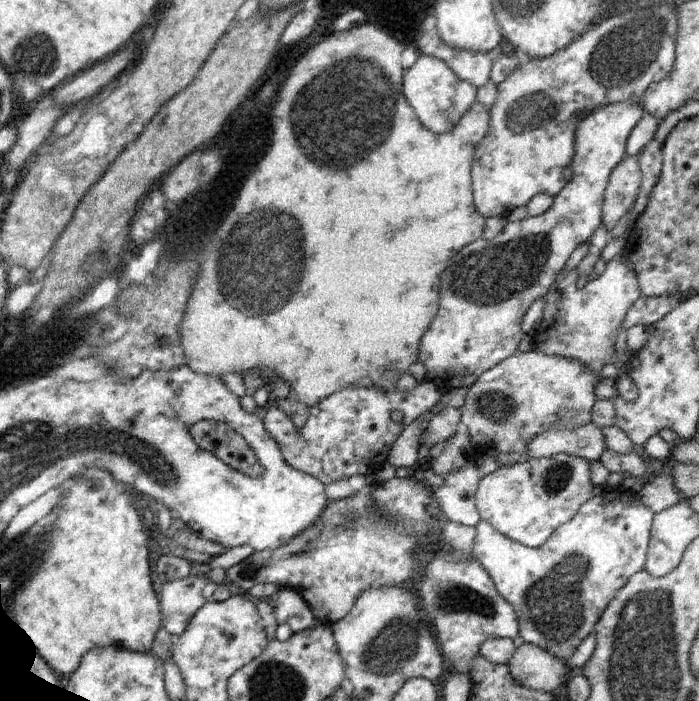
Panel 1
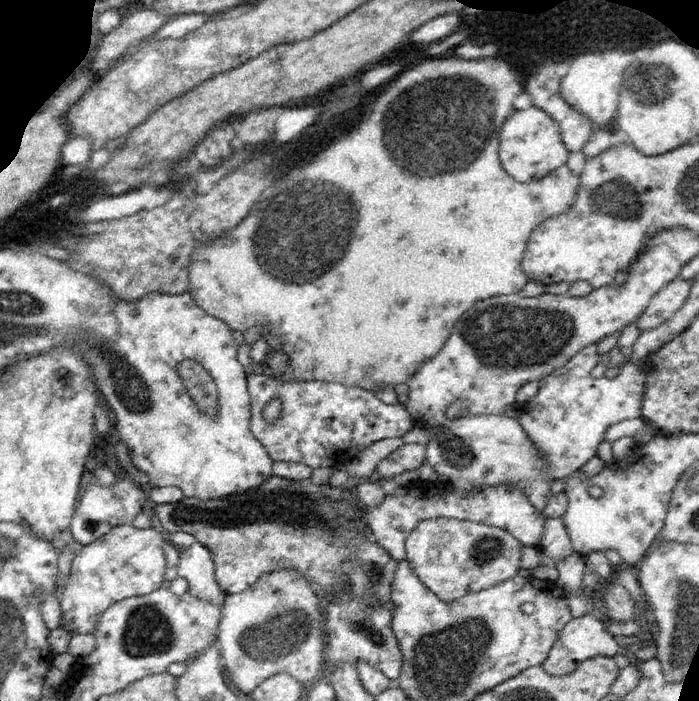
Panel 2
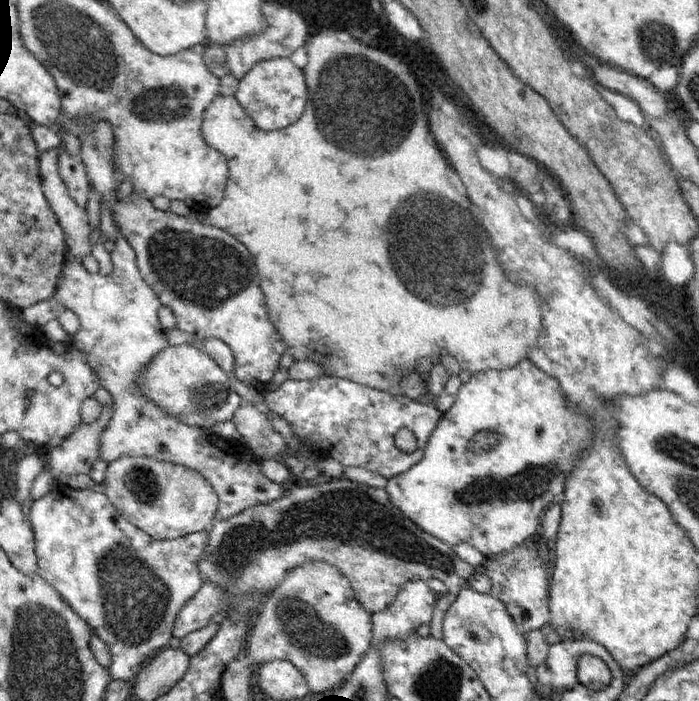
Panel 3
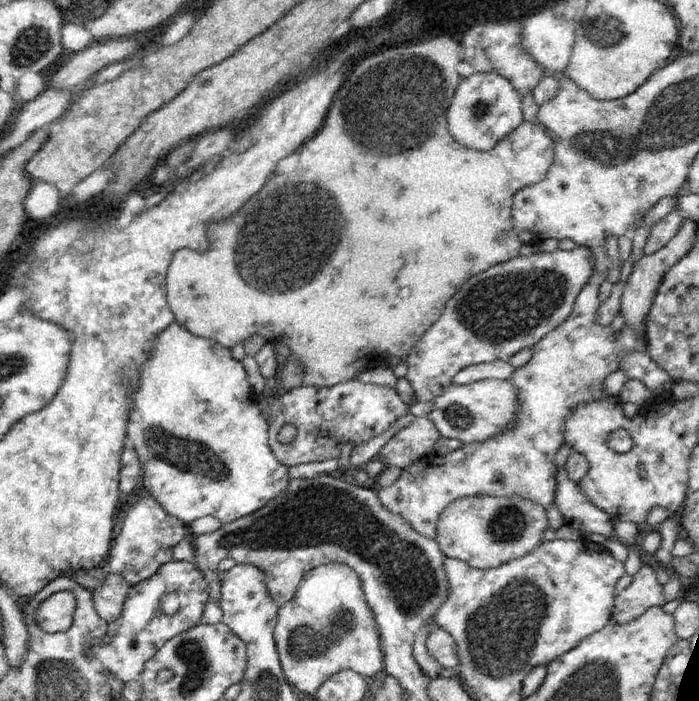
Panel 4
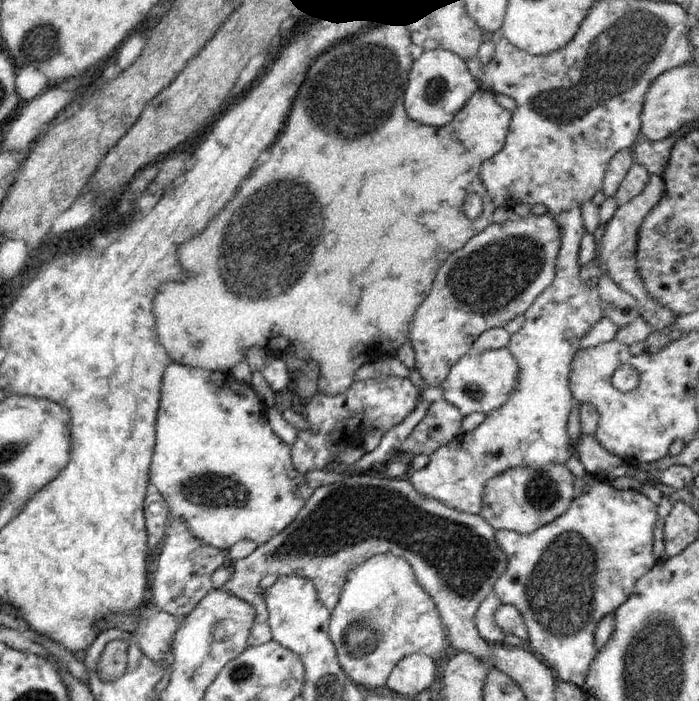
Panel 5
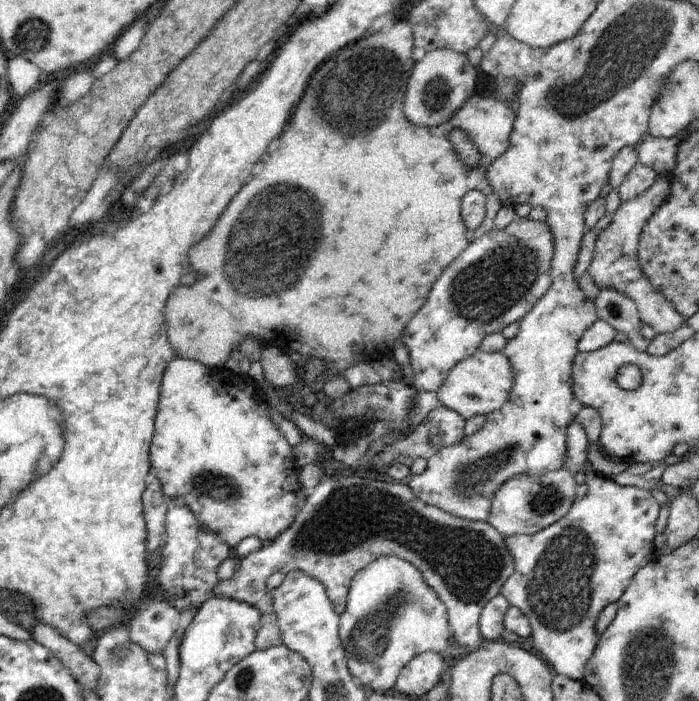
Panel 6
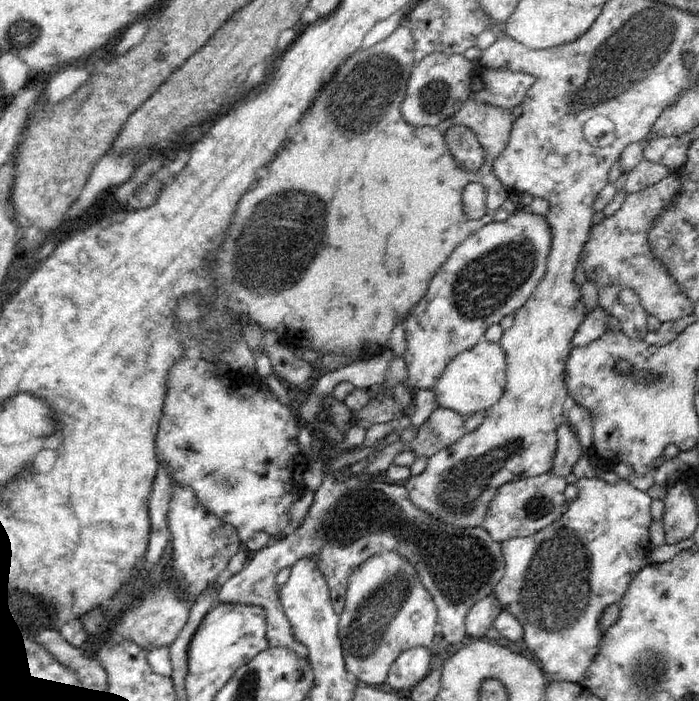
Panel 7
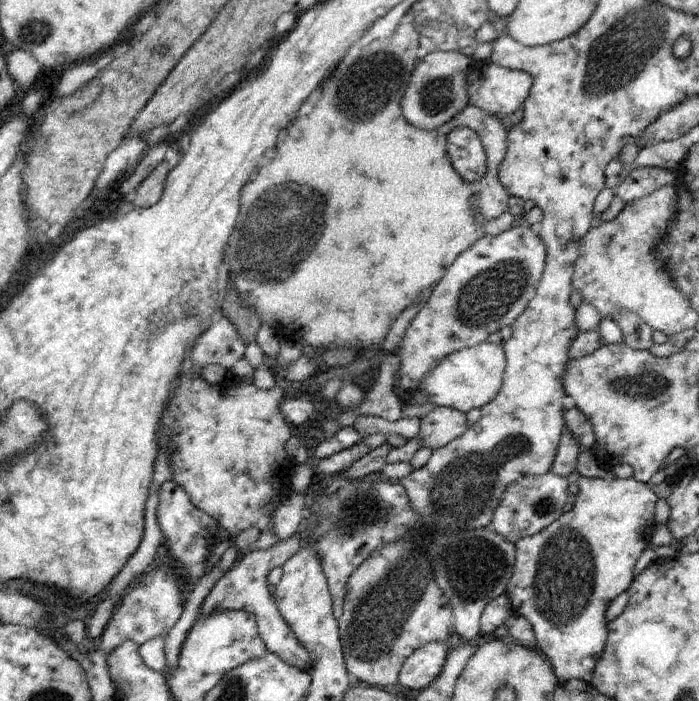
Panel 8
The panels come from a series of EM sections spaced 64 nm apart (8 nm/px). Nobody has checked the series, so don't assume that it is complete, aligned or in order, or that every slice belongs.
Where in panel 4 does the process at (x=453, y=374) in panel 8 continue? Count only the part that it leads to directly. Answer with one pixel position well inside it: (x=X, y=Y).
(x=469, y=414)

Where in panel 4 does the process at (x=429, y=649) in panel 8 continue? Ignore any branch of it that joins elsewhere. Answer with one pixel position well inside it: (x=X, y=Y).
(x=347, y=689)

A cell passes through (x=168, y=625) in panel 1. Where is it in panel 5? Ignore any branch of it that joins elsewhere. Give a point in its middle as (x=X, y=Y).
(x=183, y=580)

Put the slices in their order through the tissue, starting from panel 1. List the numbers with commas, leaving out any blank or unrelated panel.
1, 2, 3, 4, 5, 6, 7, 8

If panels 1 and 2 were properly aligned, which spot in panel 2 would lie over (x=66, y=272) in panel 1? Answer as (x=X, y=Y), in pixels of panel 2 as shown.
(x=118, y=169)

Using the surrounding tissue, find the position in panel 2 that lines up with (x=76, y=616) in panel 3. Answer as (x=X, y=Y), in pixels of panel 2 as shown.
(x=497, y=688)

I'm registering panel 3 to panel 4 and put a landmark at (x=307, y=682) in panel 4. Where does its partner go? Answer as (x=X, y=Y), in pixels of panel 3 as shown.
(x=320, y=676)

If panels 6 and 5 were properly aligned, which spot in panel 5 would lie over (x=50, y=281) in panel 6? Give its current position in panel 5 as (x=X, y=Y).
(x=36, y=282)

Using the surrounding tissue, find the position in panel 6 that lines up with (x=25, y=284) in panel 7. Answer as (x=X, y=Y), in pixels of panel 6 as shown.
(x=30, y=287)

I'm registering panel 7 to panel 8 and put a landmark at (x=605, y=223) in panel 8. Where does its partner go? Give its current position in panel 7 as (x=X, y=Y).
(x=610, y=213)

